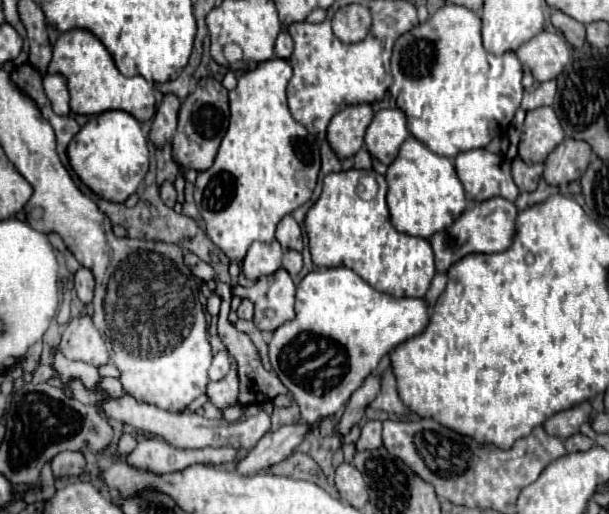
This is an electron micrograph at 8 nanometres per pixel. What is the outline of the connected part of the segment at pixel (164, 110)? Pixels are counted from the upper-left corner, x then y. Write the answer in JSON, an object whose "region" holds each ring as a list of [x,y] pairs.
{"region":[[[165,95],[163,103],[159,105],[151,131],[149,131],[149,139],[153,141],[155,147],[163,147],[167,141],[173,139],[175,129],[177,129],[177,113],[179,113],[179,99],[175,95]]]}

